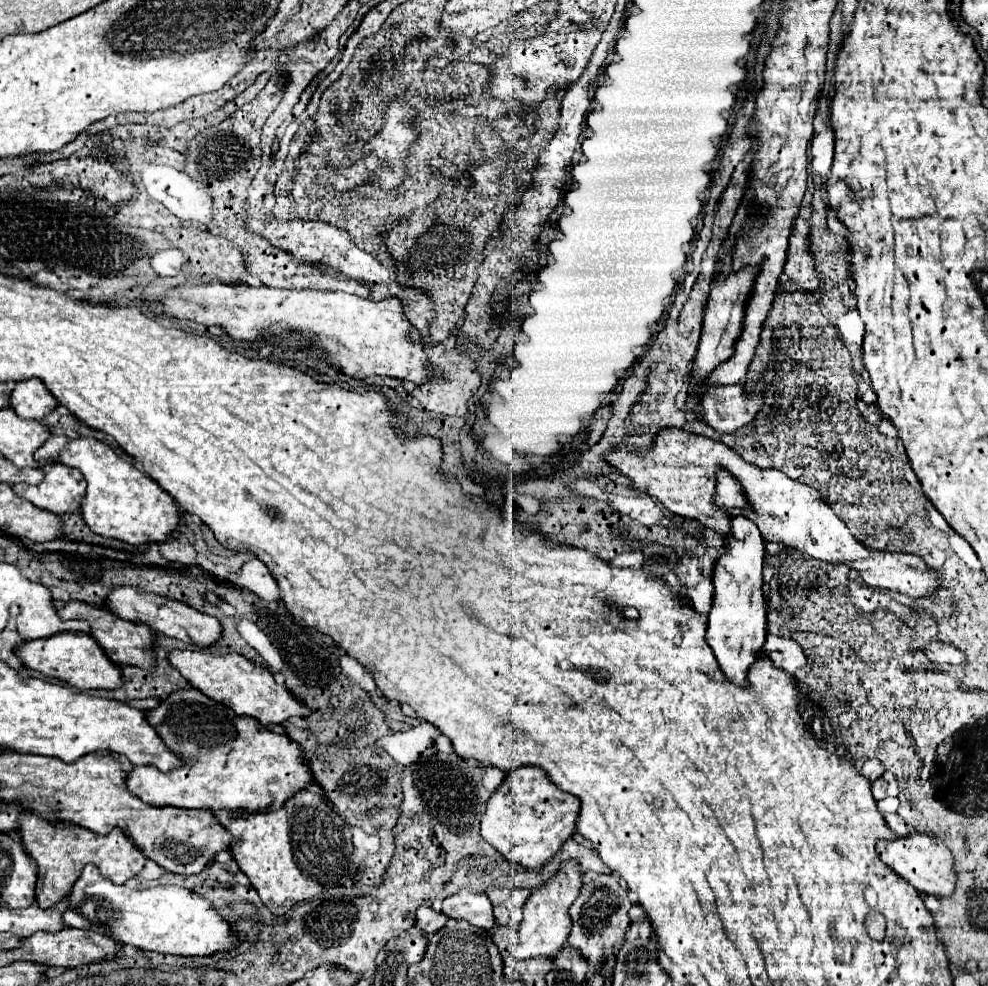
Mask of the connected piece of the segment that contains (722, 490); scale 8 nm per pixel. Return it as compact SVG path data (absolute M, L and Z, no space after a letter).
M727 469L717 471L717 491L713 497L713 503L719 509L735 509L735 507L745 507L745 489L741 483L737 483L735 475Z

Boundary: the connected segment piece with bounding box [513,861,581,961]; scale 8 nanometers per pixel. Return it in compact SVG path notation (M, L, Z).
M575 861L565 863L561 871L551 877L543 887L535 889L525 907L523 907L523 921L519 927L519 947L513 953L515 959L531 959L531 957L555 957L563 945L567 943L569 931L571 931L571 917L569 907L581 893L581 871Z

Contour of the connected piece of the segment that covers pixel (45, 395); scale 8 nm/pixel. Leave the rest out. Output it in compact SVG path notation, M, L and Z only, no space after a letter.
M27 379L15 383L15 389L11 393L9 407L23 419L43 419L47 417L59 401L47 391L47 387L41 383L41 379Z

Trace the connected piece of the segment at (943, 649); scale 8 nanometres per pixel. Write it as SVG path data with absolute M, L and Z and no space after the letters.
M933 641L933 643L929 643L923 649L923 653L933 663L949 663L949 665L961 665L961 663L965 663L965 655L961 651L957 651L957 647L953 647L951 643L945 643L945 641Z

